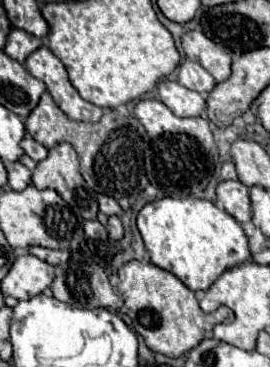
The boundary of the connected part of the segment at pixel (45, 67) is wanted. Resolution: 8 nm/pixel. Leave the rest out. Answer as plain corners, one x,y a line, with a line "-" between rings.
42,45
34,53
30,53
24,65
30,71
30,75
34,75
36,79
46,83
56,105
70,119
74,119
74,121
100,121
102,109
80,97
80,93
76,91
76,87
68,79
66,67
46,45

